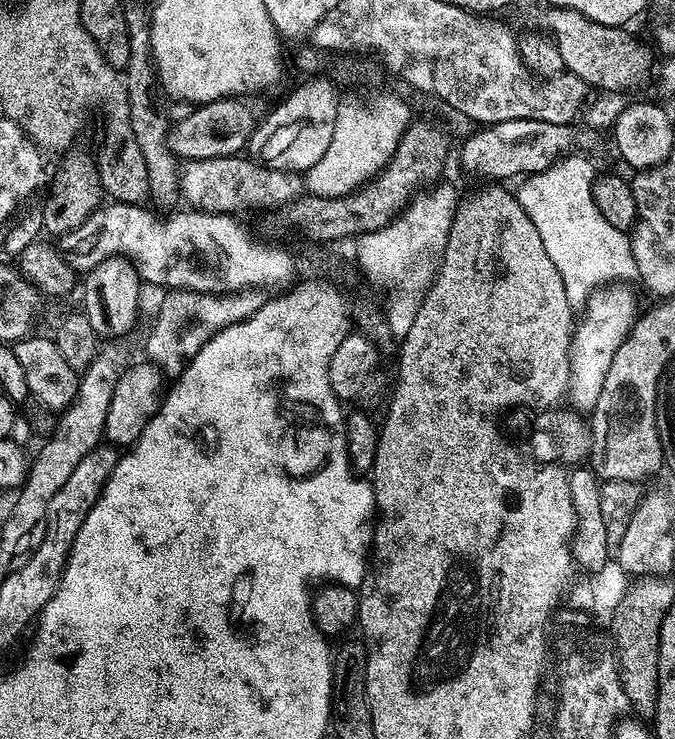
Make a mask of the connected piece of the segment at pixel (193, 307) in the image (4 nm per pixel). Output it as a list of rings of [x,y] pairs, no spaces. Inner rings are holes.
[[[177,288],[163,293],[164,301],[156,312],[156,321],[148,332],[148,341],[144,348],[148,351],[147,359],[157,366],[165,377],[175,378],[184,373],[184,369],[224,328],[241,324],[248,317],[253,316],[260,309],[262,296],[256,290],[236,290],[231,294],[217,294],[214,292],[195,292],[190,288]]]

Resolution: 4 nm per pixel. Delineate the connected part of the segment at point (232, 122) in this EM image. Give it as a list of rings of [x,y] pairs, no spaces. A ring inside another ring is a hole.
[[[228,97],[212,100],[199,105],[188,116],[169,127],[165,142],[168,150],[177,158],[186,162],[212,157],[233,156],[241,153],[251,140],[256,120],[245,101]]]

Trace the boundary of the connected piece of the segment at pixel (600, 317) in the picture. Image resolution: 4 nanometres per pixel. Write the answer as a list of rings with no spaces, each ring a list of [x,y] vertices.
[[[612,286],[608,293],[597,291],[594,296],[597,302],[604,304],[604,312],[588,312],[579,317],[578,323],[571,331],[571,343],[568,346],[568,383],[566,400],[576,412],[580,414],[591,413],[598,402],[598,392],[606,378],[606,370],[610,370],[610,362],[614,362],[614,354],[618,346],[632,331],[633,324],[638,319],[638,311],[632,304],[632,296],[627,287]]]

